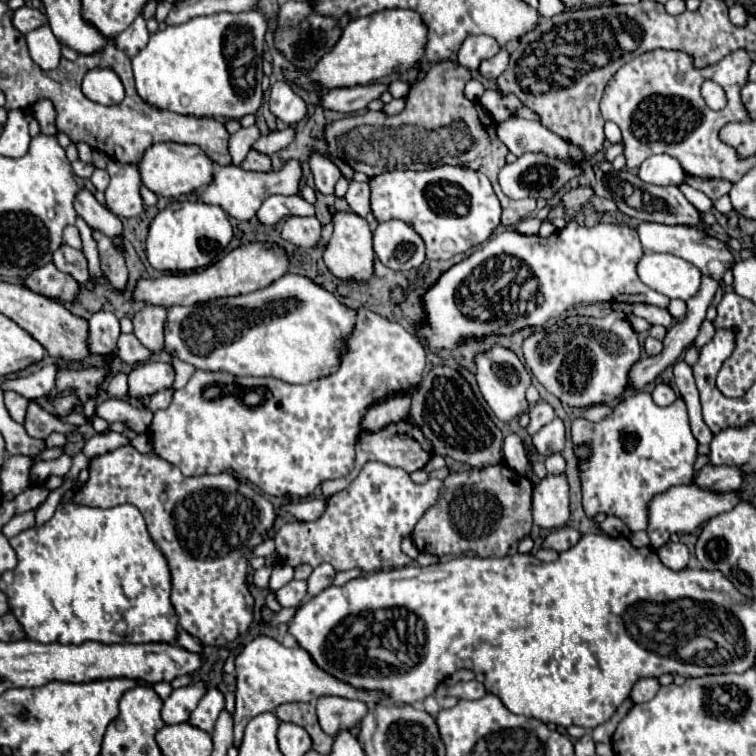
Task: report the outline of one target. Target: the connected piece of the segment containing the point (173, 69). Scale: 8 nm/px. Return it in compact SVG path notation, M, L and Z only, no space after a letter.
M259 12L215 16L197 16L179 26L167 26L163 32L155 32L149 44L131 60L137 94L159 110L171 110L177 114L209 116L209 118L233 118L239 120L245 114L257 112L263 102L261 78L263 78L263 44L269 18Z

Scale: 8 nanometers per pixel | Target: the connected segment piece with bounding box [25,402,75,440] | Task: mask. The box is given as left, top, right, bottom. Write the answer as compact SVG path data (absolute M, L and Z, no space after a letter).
M29 402L27 406L27 416L25 416L25 428L27 434L33 438L47 438L51 432L73 432L75 426L61 422L59 418L55 418L53 414L49 414L41 404L37 402Z

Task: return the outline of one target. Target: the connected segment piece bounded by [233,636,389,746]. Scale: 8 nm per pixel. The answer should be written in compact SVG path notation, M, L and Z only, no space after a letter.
M259 636L253 642L249 642L243 652L235 660L237 670L237 710L233 714L235 720L235 746L239 746L239 740L243 738L245 724L263 714L273 712L277 706L287 702L315 702L321 696L339 696L349 700L363 700L367 704L377 704L381 700L389 700L389 696L383 690L355 690L355 686L337 680L335 676L321 670L311 654L303 648L285 648L277 640L269 636Z

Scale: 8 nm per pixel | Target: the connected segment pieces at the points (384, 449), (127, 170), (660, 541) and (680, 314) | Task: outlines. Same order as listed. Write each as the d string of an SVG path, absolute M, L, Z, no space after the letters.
M403 420L399 424L393 424L393 426L387 426L385 430L381 432L375 432L375 434L369 434L369 432L361 432L359 436L359 442L357 442L357 458L355 458L355 468L351 474L339 478L339 480L329 480L329 482L323 482L321 484L321 490L323 494L329 498L333 496L335 492L347 488L351 484L351 480L357 478L359 470L363 468L363 464L367 462L383 462L387 466L393 466L393 468L403 468L405 472L415 472L419 468L423 468L431 458L431 444L427 444L427 438L421 436L419 428L415 428L411 422Z
M117 160L107 162L111 184L105 190L105 208L115 216L137 216L143 212L143 200L139 196L139 170L133 164L121 164Z
M687 484L687 486L675 486L669 488L663 496L655 496L655 500L651 500L651 516L649 516L649 538L655 550L659 550L663 544L669 542L671 534L689 534L695 532L695 528L707 524L711 518L719 516L721 512L729 512L731 508L735 508L735 504L741 500L741 492L739 490L729 490L729 492L719 492L719 490L709 490L709 488L701 488L695 484Z
M671 300L667 310L669 310L669 314L671 314L673 318L681 320L681 318L685 318L685 314L687 314L687 304L685 304L683 300Z

